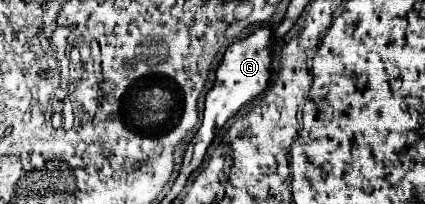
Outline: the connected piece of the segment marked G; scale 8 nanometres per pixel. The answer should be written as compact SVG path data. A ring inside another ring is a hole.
M258 27L254 33L250 33L246 39L232 43L226 53L224 59L216 71L216 81L214 87L208 91L206 95L206 107L204 107L204 119L202 119L202 127L198 129L198 133L192 137L184 161L182 161L182 169L178 173L178 179L174 183L174 187L184 187L186 179L190 177L190 173L194 169L200 167L200 163L204 161L206 149L212 143L214 135L218 133L218 129L222 129L222 125L236 115L236 111L246 105L248 101L252 101L256 95L260 95L270 79L270 71L272 71L272 47L274 47L274 31L270 27Z

